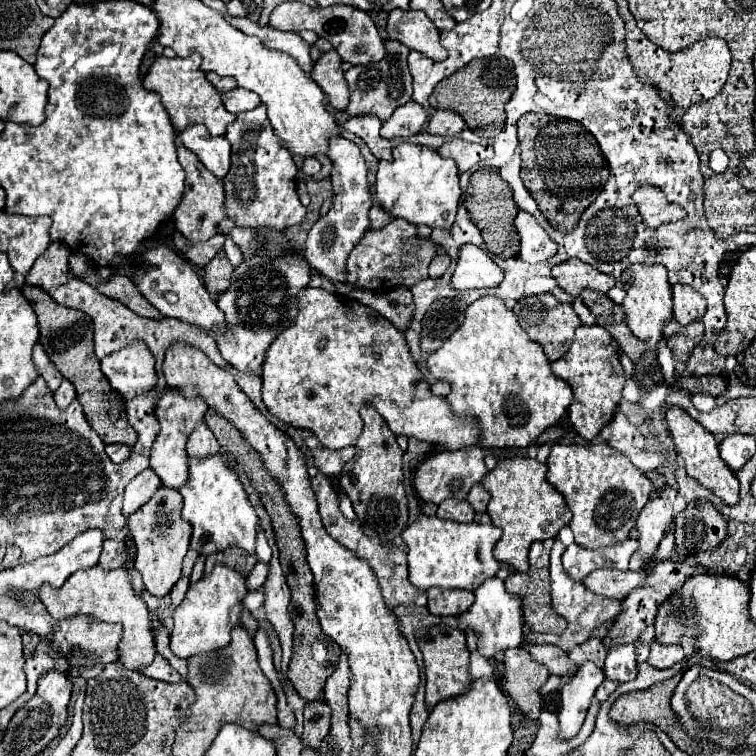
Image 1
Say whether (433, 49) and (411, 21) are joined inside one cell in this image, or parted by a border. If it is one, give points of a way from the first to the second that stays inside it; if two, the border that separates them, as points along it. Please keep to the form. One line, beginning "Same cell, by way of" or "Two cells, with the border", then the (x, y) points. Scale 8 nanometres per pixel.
Same cell, by way of (421, 37)

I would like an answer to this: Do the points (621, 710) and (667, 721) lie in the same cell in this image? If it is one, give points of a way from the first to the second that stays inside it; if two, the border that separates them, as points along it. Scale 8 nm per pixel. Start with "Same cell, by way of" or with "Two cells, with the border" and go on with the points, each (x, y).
Same cell, by way of (621, 703), (665, 713)

